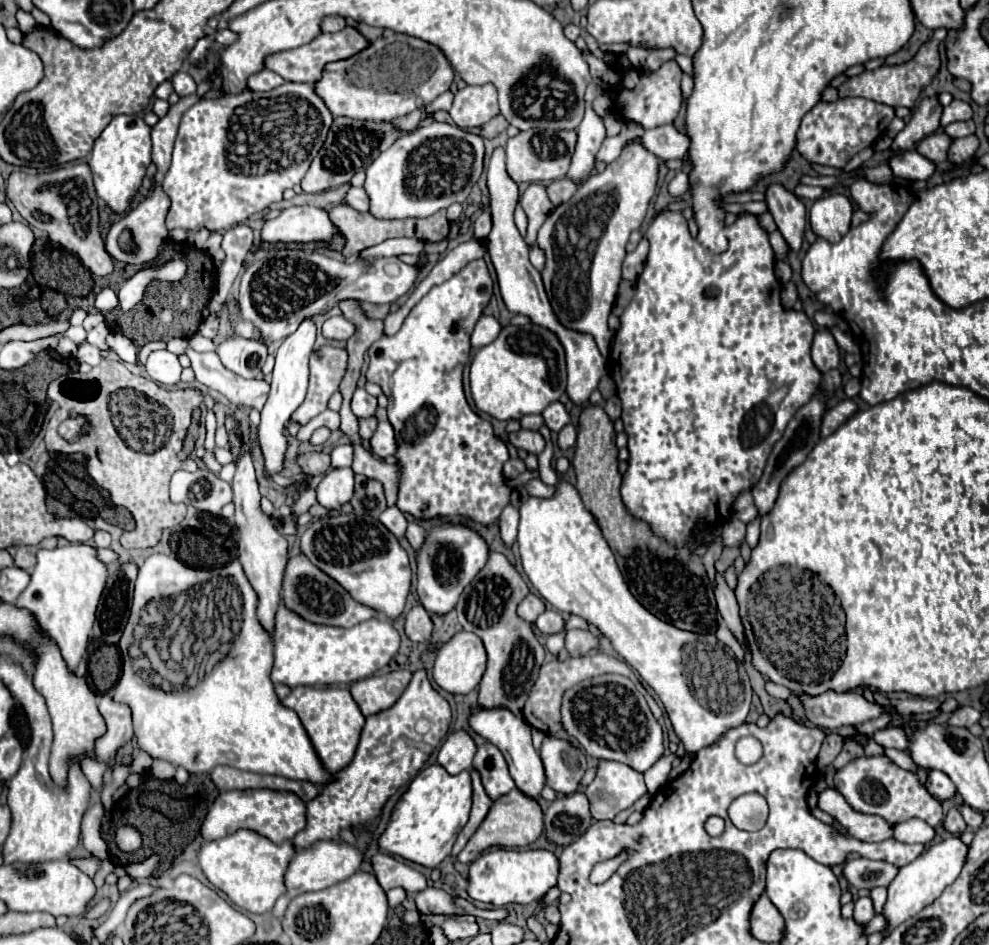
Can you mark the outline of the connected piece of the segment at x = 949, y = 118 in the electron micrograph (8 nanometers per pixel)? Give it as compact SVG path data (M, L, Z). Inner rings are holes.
M953 100L949 106L943 108L943 116L941 116L941 128L945 128L951 122L957 120L971 120L973 118L973 110L967 102L963 100Z

